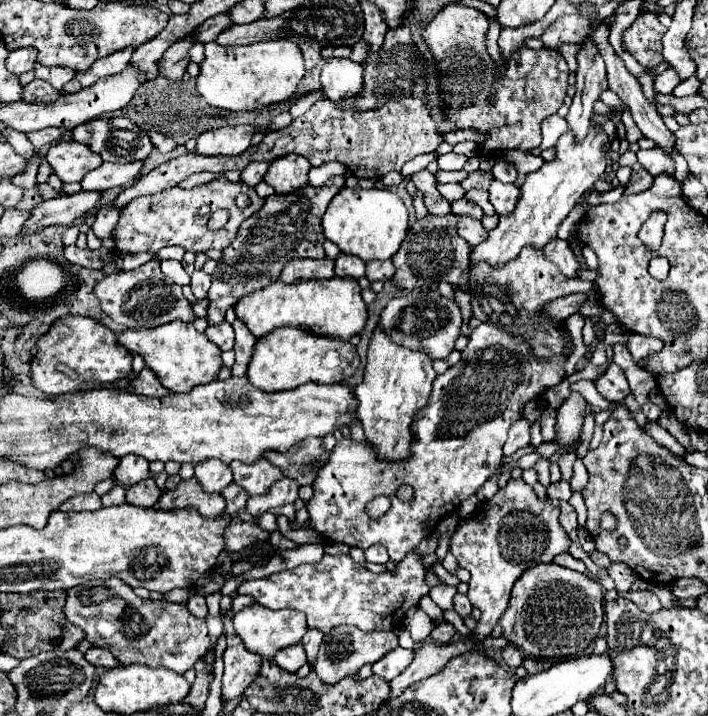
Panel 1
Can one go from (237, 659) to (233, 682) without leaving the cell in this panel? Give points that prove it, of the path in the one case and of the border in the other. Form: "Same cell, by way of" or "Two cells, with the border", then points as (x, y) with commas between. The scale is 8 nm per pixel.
Same cell, by way of (238, 679)

